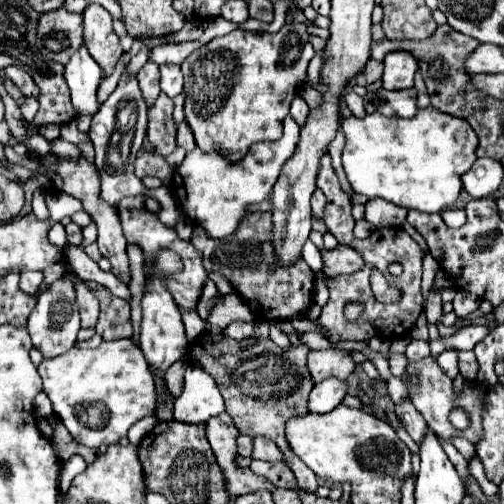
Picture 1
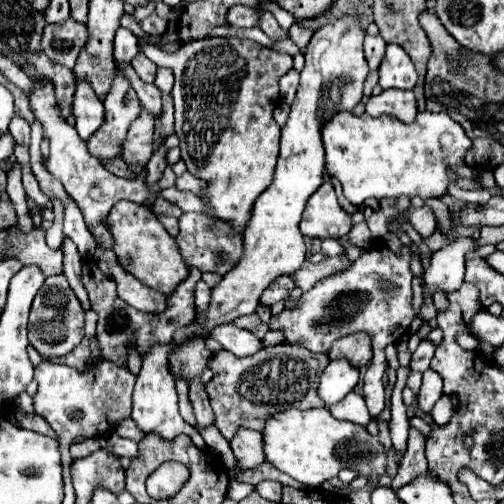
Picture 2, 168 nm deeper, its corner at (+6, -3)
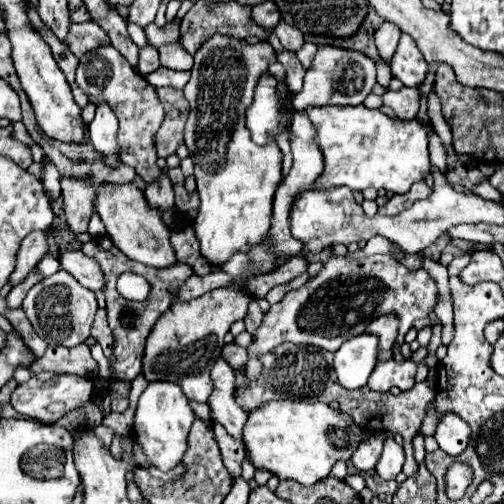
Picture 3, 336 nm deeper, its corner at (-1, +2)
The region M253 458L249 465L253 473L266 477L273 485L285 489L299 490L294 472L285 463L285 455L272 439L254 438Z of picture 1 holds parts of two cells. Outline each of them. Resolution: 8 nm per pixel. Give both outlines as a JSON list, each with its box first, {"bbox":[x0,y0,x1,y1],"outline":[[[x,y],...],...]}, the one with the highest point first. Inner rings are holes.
[{"bbox":[251,436,285,462],"outline":[[[263,436],[254,438],[254,448],[251,457],[270,462],[285,462],[285,455],[278,448],[278,445],[272,439]]]},{"bbox":[249,459,299,490],"outline":[[[253,459],[249,468],[253,473],[266,477],[275,486],[299,490],[294,472],[285,462]]]}]

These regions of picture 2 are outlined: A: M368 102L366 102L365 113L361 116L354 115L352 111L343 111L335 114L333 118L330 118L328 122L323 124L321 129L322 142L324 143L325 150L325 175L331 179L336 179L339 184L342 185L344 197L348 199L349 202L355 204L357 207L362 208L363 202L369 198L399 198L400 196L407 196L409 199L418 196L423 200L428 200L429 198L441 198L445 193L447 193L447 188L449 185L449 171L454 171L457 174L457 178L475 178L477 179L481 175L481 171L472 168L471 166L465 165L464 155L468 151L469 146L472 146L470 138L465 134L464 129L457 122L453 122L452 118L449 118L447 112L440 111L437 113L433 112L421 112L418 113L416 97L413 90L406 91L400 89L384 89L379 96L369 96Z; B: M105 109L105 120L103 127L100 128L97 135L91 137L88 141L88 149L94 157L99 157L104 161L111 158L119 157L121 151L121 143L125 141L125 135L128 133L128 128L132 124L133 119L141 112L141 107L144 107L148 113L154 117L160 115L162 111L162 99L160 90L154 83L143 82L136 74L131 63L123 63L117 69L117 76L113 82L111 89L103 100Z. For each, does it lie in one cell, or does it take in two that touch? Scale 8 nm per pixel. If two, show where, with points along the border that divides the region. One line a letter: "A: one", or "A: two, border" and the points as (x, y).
A: two, border (365, 113), (374, 116), (392, 115), (406, 123), (411, 122), (418, 113)
B: two, border (119, 67), (125, 80), (135, 92), (141, 106)

